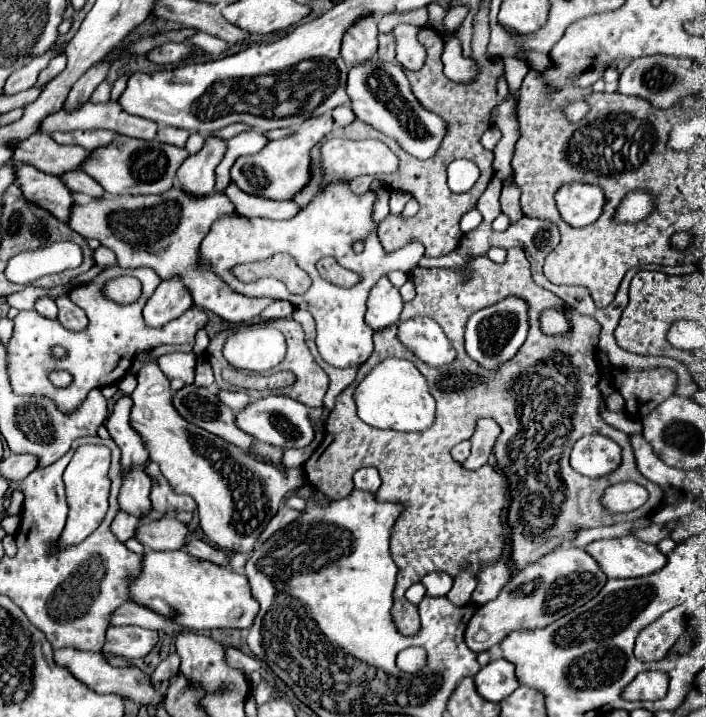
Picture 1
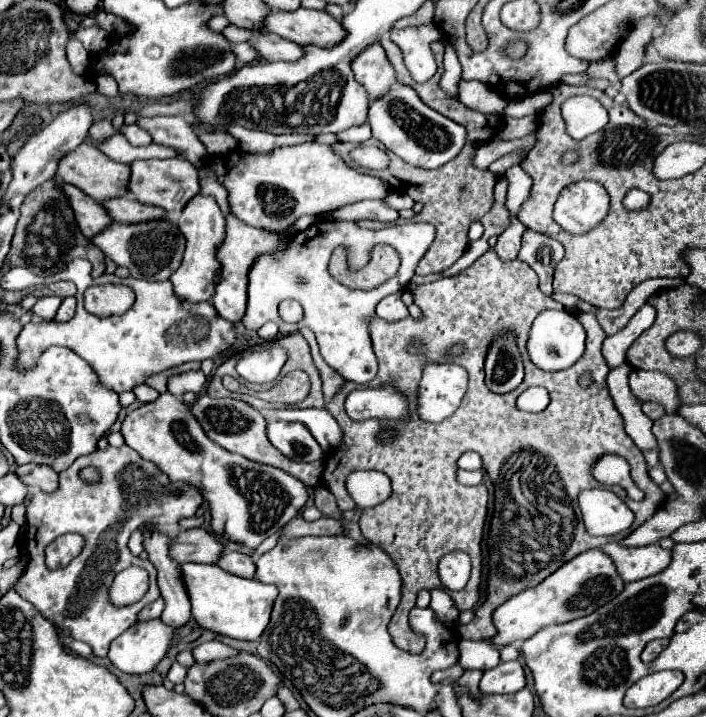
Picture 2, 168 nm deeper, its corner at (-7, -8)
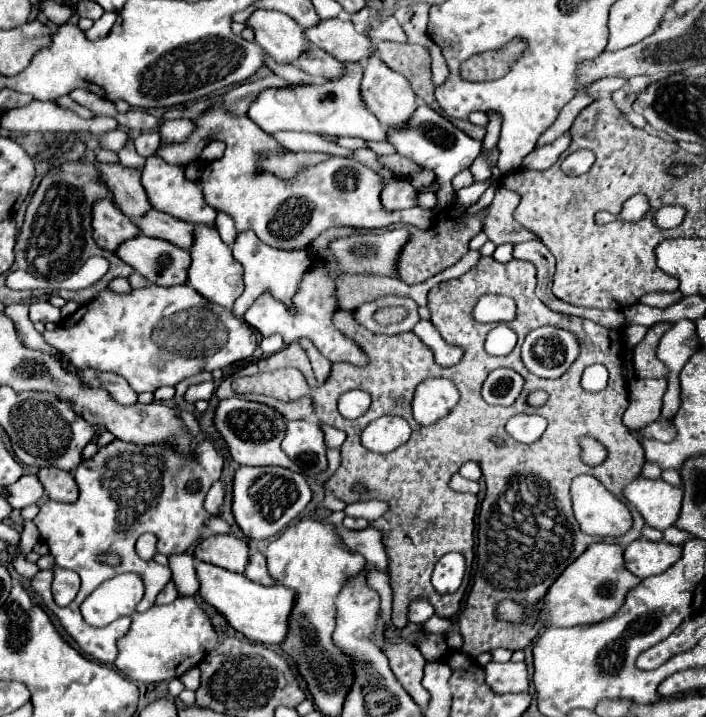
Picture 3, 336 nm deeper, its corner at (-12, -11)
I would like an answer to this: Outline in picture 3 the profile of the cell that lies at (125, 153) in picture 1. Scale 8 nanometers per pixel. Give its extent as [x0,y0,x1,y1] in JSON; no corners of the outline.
[142,157,216,225]

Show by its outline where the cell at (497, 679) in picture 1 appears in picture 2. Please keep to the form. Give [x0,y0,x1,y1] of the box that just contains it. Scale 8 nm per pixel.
[479,660,525,694]

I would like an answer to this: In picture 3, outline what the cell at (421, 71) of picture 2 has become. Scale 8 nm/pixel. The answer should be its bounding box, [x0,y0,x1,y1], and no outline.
[366,17,404,43]

